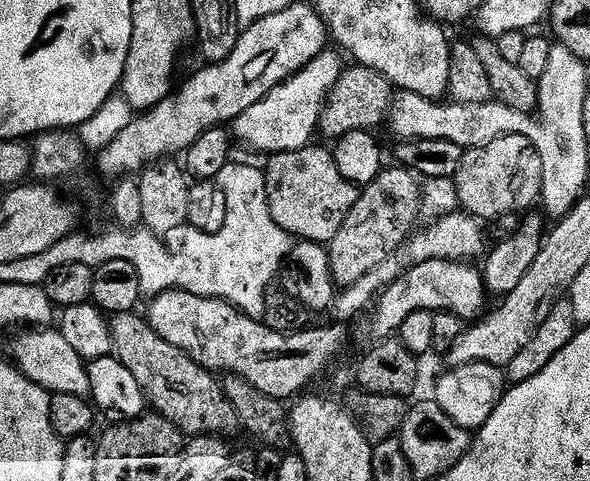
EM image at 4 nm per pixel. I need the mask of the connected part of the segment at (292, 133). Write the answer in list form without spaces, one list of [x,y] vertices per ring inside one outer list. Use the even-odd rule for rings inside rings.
[[[325,49],[313,57],[313,61],[309,61],[300,71],[296,71],[285,82],[278,83],[264,99],[255,105],[249,105],[249,109],[245,109],[233,120],[234,138],[238,142],[240,139],[241,142],[248,143],[257,151],[267,151],[268,156],[308,146],[312,142],[311,134],[316,134],[323,104],[327,102],[331,88],[337,85],[345,70],[345,63],[339,60],[340,52],[331,50]],[[319,67],[323,71],[331,71],[327,83],[319,83]]]

